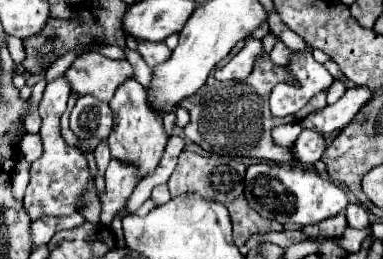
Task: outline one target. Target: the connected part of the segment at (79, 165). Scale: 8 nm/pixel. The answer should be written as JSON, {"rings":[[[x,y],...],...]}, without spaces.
{"rings":[[[60,76],[48,82],[44,98],[38,106],[42,116],[40,136],[44,142],[44,154],[31,164],[30,181],[23,199],[24,208],[32,220],[38,220],[40,216],[66,216],[76,212],[80,206],[80,194],[90,178],[84,154],[76,146],[68,146],[60,134],[60,116],[66,110],[68,98],[70,98],[70,82],[64,76]]]}

